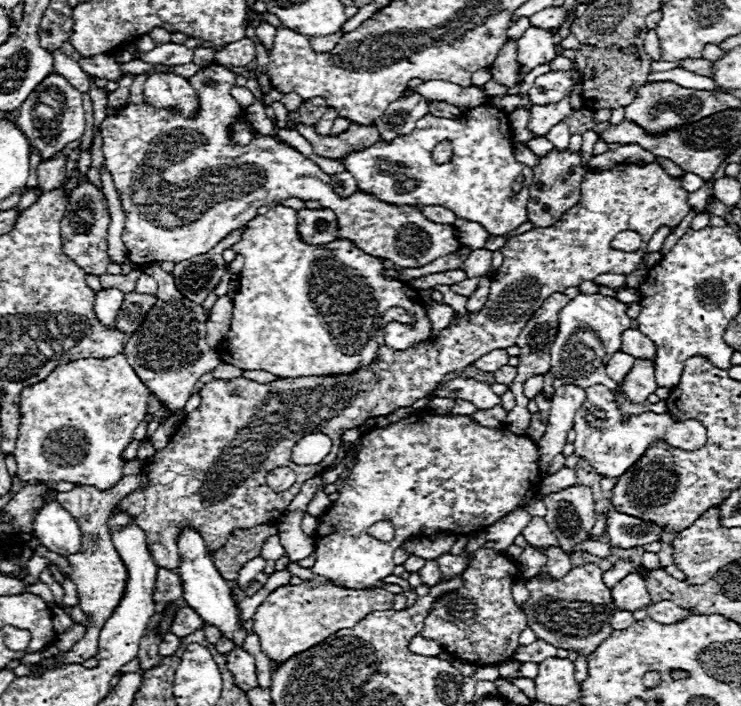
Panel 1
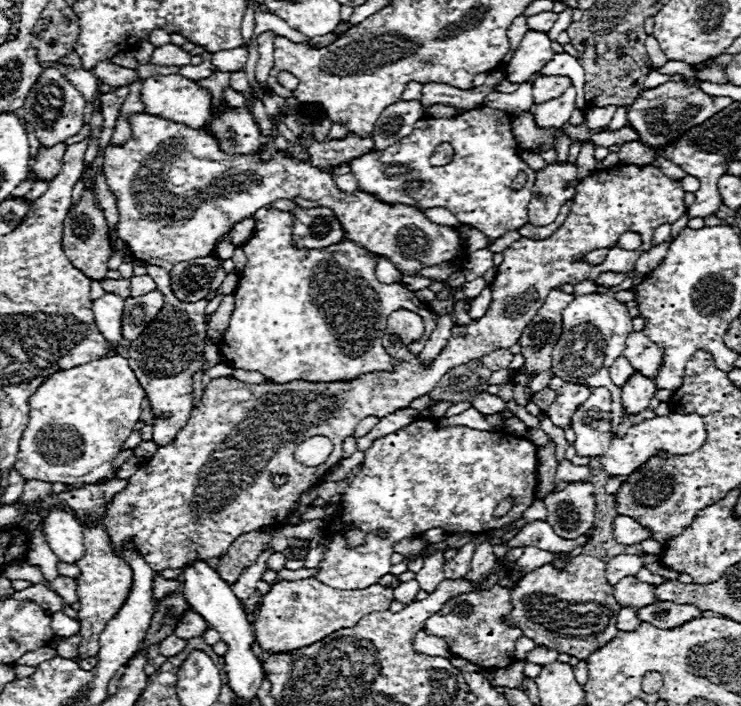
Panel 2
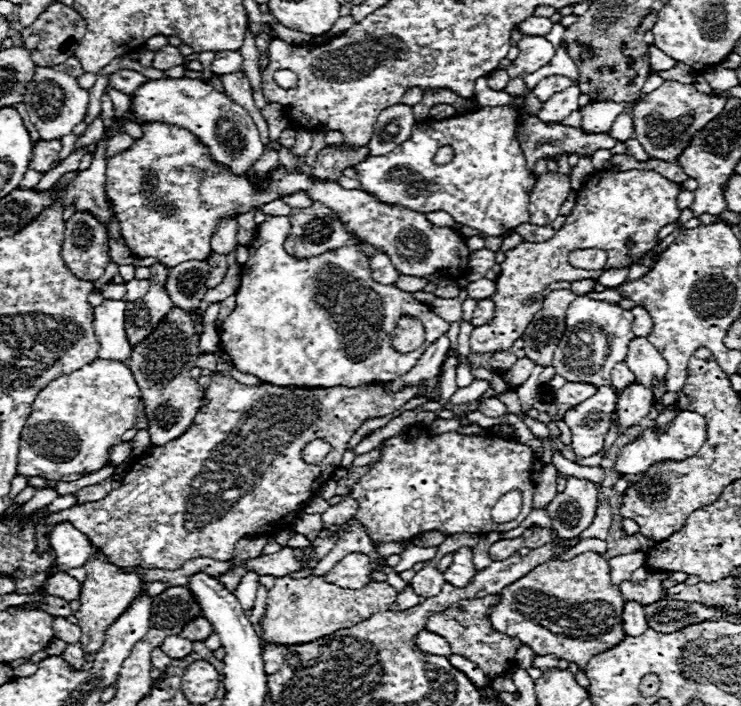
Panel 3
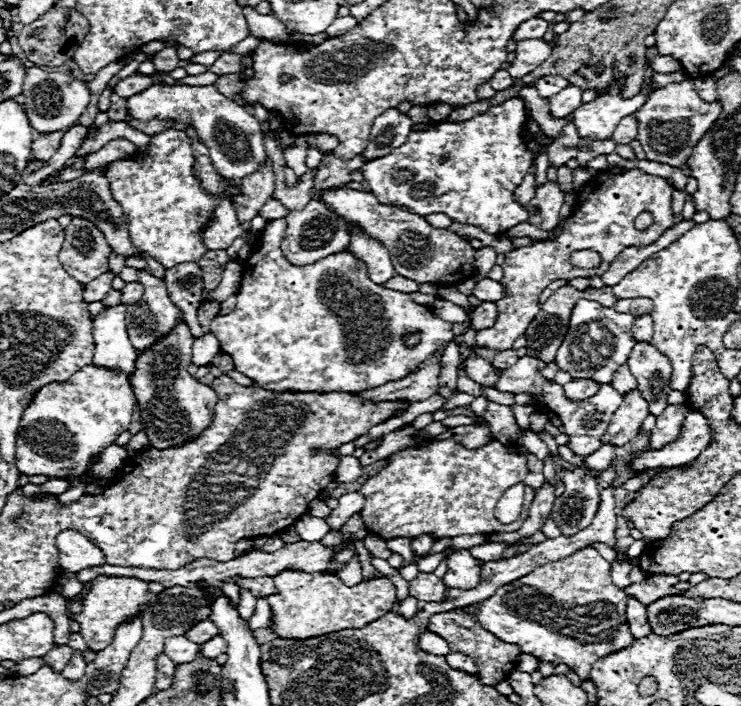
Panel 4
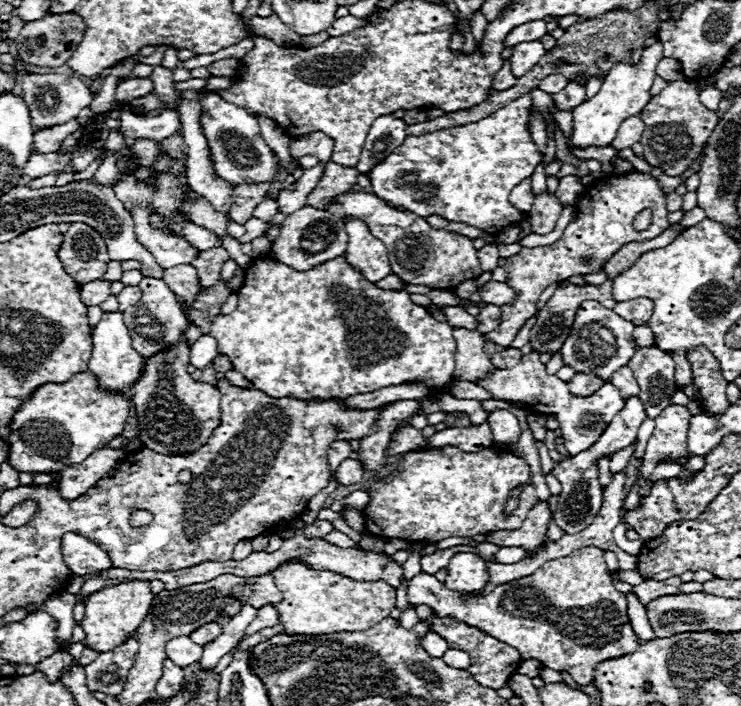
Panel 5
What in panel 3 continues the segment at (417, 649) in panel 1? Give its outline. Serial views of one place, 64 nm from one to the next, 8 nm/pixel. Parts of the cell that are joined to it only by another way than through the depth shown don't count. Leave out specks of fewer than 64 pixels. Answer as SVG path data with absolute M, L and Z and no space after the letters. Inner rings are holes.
M422 630L416 636L416 646L424 654L436 654L436 656L450 656L452 654L448 642L442 636L438 636L438 634L430 634L428 630Z

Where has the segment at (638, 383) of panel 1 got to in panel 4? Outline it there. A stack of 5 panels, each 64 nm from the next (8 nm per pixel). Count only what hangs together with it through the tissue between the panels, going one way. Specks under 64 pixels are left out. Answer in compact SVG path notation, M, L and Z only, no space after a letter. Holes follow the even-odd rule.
M630 390L628 394L624 394L624 402L620 404L620 408L612 414L612 422L602 438L602 444L626 444L636 436L648 414L650 412L646 398L640 394L640 390Z

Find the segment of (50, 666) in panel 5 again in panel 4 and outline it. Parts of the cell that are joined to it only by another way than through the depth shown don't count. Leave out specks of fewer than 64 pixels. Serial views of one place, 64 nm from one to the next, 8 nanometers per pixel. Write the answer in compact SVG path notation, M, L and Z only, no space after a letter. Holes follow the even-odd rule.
M56 644L56 646L44 656L44 662L50 664L54 670L62 670L62 666L68 664L70 652L72 652L70 646L66 646L66 644Z

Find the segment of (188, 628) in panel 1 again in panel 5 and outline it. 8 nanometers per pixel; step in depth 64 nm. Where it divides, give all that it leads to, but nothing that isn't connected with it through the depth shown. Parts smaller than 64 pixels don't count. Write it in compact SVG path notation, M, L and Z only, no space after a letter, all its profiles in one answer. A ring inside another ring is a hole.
M208 622L208 624L200 626L200 630L194 630L194 632L190 634L190 638L192 638L192 642L196 642L196 644L204 646L204 644L212 642L214 638L218 638L220 634L222 634L220 624L216 624L216 622Z

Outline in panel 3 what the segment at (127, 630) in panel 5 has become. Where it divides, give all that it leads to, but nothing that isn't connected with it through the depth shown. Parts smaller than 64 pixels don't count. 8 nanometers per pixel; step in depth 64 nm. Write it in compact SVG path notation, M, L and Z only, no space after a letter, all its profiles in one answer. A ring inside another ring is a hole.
M102 550L96 552L96 558L84 564L86 570L86 580L80 586L80 610L76 612L78 626L82 628L82 650L86 654L96 654L102 648L104 642L104 632L106 628L132 604L136 596L144 592L140 578L134 572L122 572L120 566L108 562L106 554Z

